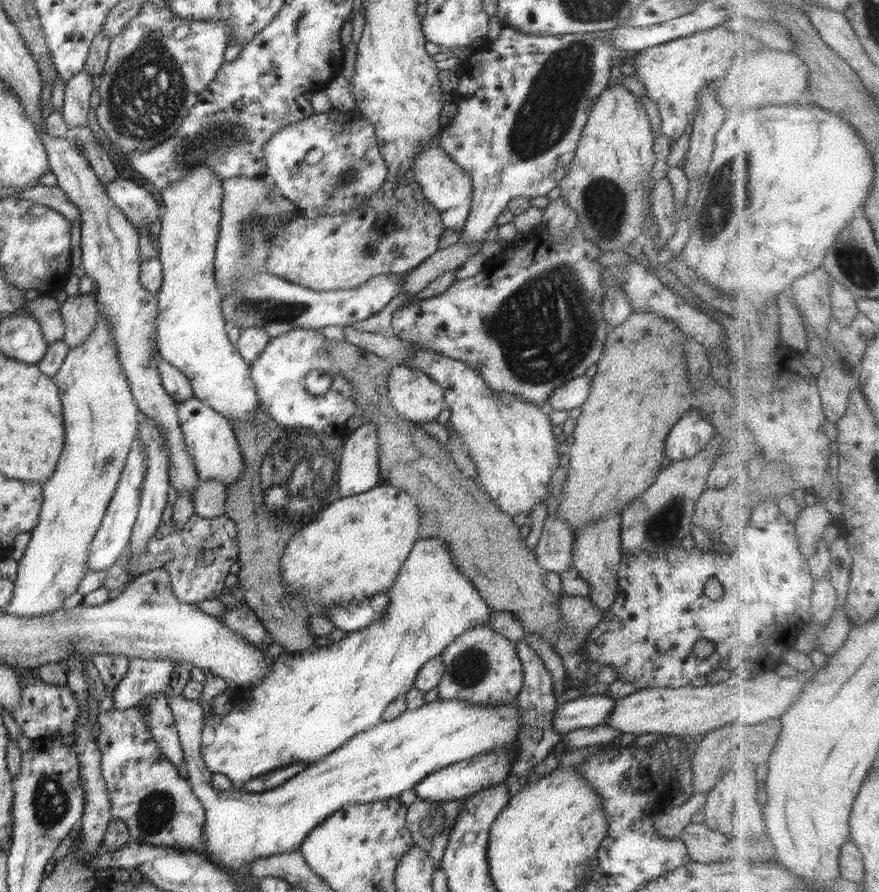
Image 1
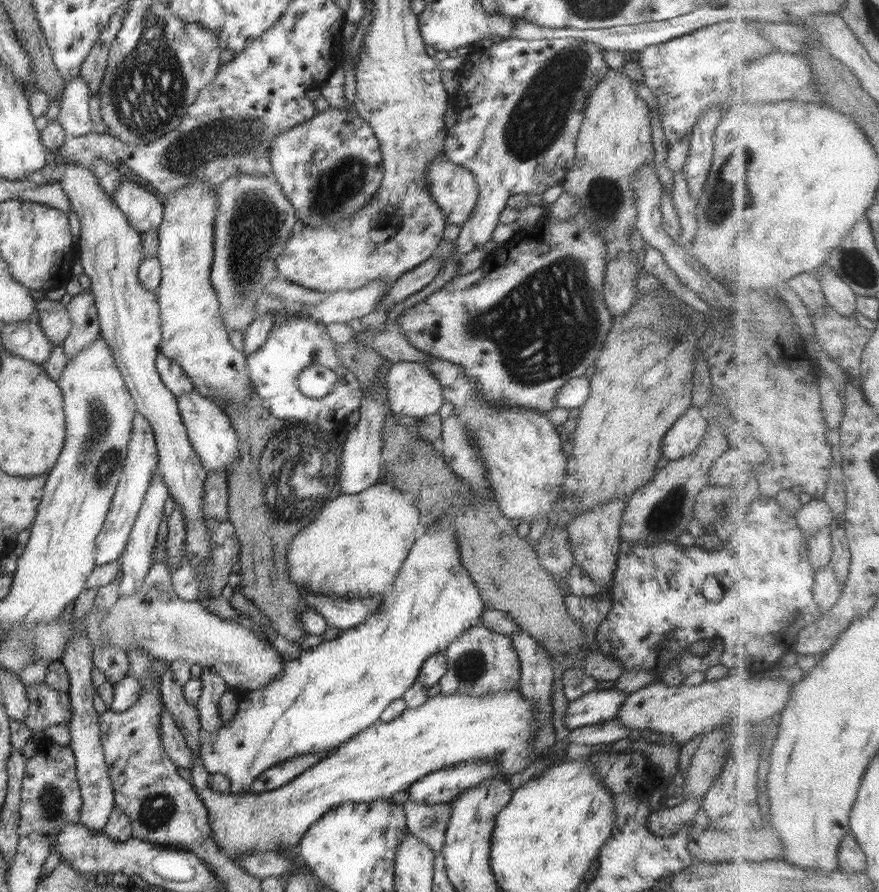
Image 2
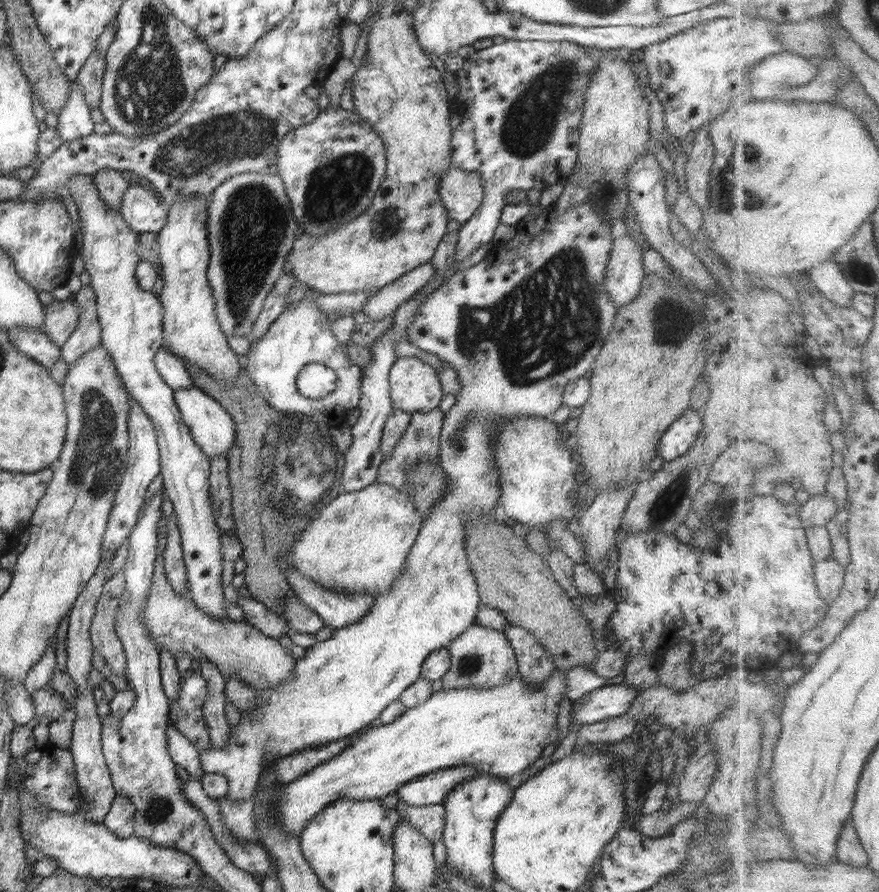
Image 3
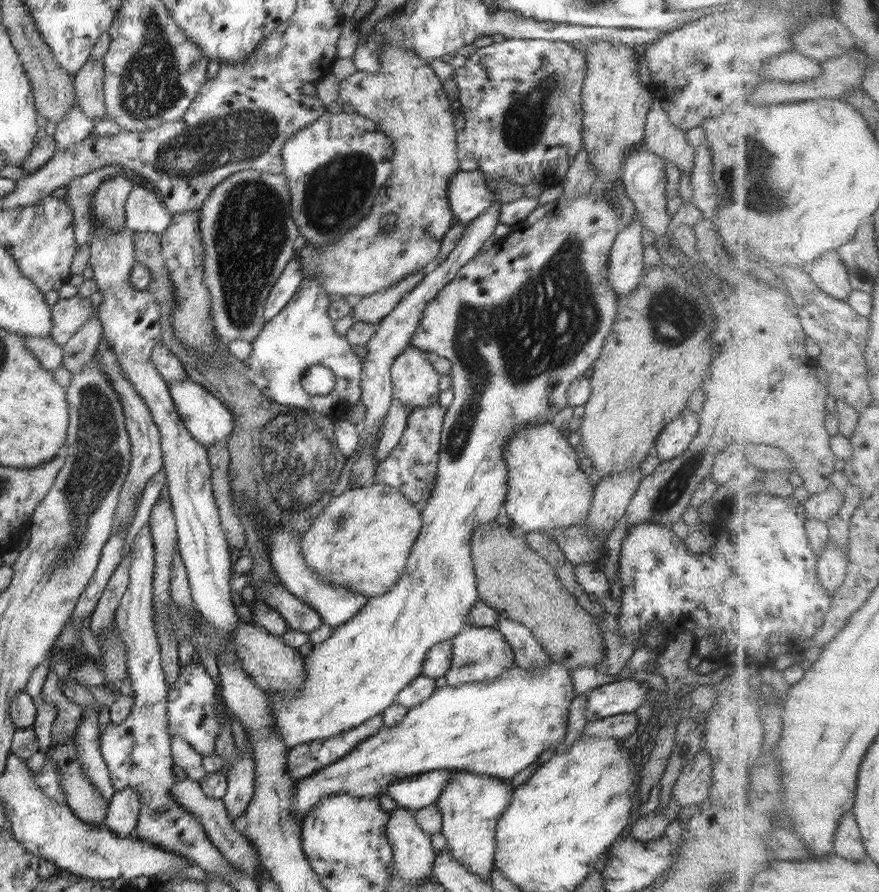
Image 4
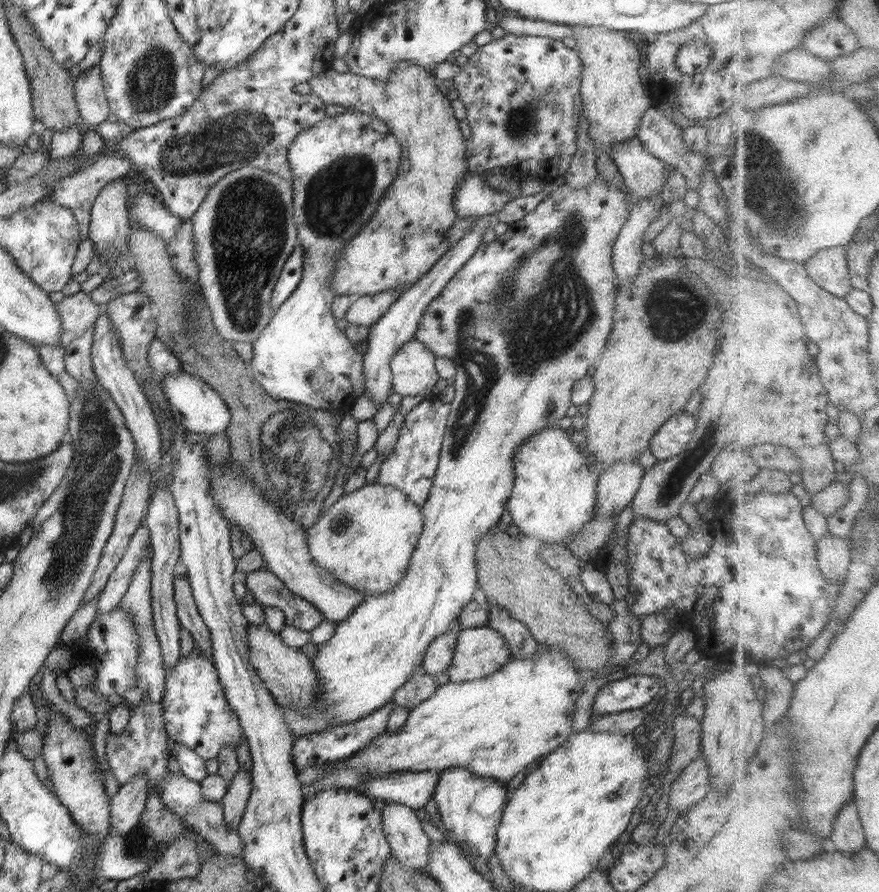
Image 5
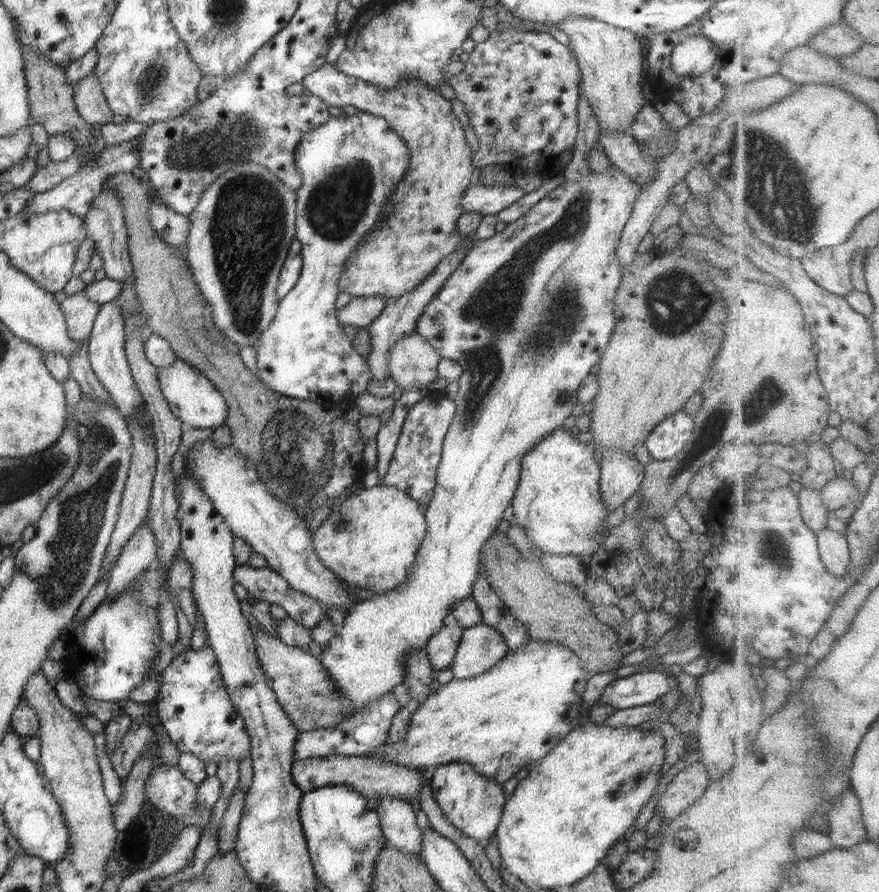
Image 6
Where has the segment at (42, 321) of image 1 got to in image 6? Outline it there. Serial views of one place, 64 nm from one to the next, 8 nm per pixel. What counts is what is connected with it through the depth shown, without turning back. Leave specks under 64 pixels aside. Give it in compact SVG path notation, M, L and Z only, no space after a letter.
M84 291L67 296L66 300L59 306L66 316L68 336L76 341L88 340L101 306L90 301Z

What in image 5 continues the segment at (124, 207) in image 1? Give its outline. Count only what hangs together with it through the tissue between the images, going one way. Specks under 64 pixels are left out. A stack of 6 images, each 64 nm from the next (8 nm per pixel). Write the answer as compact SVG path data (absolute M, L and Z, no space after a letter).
M143 188L130 201L127 209L129 218L134 218L134 223L137 223L138 227L157 232L166 243L175 236L175 232L181 226L182 218L172 214L164 203L155 200Z

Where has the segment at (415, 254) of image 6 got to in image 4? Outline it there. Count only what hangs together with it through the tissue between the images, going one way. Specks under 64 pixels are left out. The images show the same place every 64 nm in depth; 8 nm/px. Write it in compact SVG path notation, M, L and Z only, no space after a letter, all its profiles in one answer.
M384 45L384 47L380 49L380 57L378 57L378 60L380 60L380 64L382 65L380 65L380 71L376 71L376 73L366 73L357 70L352 76L348 76L348 78L344 78L344 80L336 80L332 75L328 79L322 78L313 83L316 90L315 96L322 101L325 108L332 102L340 102L342 104L343 102L348 102L348 104L352 104L356 113L366 116L366 118L370 118L370 120L374 120L374 122L376 122L376 128L378 128L382 134L386 134L386 136L392 140L392 146L394 146L394 155L392 155L392 176L389 176L388 180L384 182L381 192L376 193L374 205L372 205L372 210L368 211L368 215L362 218L353 228L345 230L345 232L341 234L339 238L336 238L331 242L331 244L314 247L312 244L301 240L295 247L295 256L299 261L301 274L304 278L314 278L314 280L318 280L318 282L320 282L319 286L324 290L324 293L333 297L346 298L350 295L360 295L362 297L374 295L376 292L389 288L391 284L404 279L404 277L409 276L410 274L415 274L422 270L422 268L425 268L428 264L431 264L440 253L441 241L444 239L448 229L451 228L450 223L454 216L450 204L448 204L446 193L448 193L450 177L452 177L456 171L460 171L458 146L456 146L456 133L458 132L454 128L454 116L451 107L452 101L446 97L446 93L444 93L444 90L442 89L443 81L434 73L434 70L430 67L428 62L414 53L412 47L402 49L402 47L398 47L398 45Z

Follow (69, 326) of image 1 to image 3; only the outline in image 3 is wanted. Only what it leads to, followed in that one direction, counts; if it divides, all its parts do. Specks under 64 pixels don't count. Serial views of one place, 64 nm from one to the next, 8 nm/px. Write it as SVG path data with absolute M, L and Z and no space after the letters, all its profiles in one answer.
M89 284L82 285L74 296L75 306L80 311L78 325L68 340L60 347L61 358L71 366L92 347L101 344L101 326L98 320L95 293Z

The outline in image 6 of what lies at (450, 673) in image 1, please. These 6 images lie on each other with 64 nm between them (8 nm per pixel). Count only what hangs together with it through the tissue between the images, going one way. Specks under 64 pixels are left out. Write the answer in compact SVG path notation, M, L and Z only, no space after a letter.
M484 623L476 624L464 629L449 668L456 680L474 678L496 666L508 652L500 631Z

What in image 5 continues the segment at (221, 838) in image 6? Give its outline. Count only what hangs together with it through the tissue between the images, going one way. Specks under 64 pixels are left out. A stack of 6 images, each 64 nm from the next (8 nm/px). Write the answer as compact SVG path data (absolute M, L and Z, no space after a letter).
M239 768L234 779L229 782L228 790L222 797L221 803L226 827L237 831L244 814L250 792L252 790L252 776L243 768Z

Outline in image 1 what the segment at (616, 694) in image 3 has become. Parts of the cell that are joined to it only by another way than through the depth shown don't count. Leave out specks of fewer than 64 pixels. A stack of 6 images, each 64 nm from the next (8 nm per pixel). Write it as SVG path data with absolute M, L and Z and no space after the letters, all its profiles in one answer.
M608 694L582 695L564 701L554 712L553 732L563 736L572 730L604 725L615 702L616 698L610 698Z

